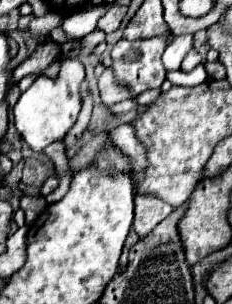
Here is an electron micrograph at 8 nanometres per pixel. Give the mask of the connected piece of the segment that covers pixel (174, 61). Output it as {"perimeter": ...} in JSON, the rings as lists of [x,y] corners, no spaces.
{"perimeter":[[[186,34],[177,36],[177,39],[165,49],[163,53],[163,65],[167,71],[173,71],[173,69],[179,69],[185,53],[189,51],[193,46],[193,35]]]}

